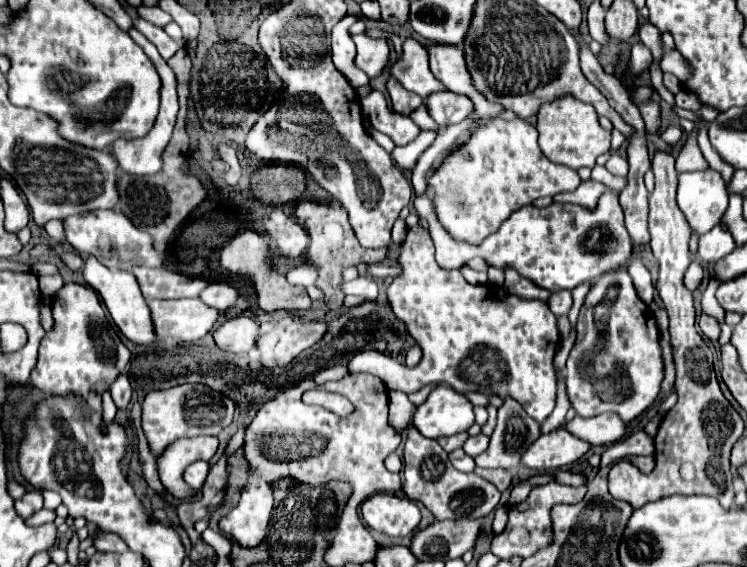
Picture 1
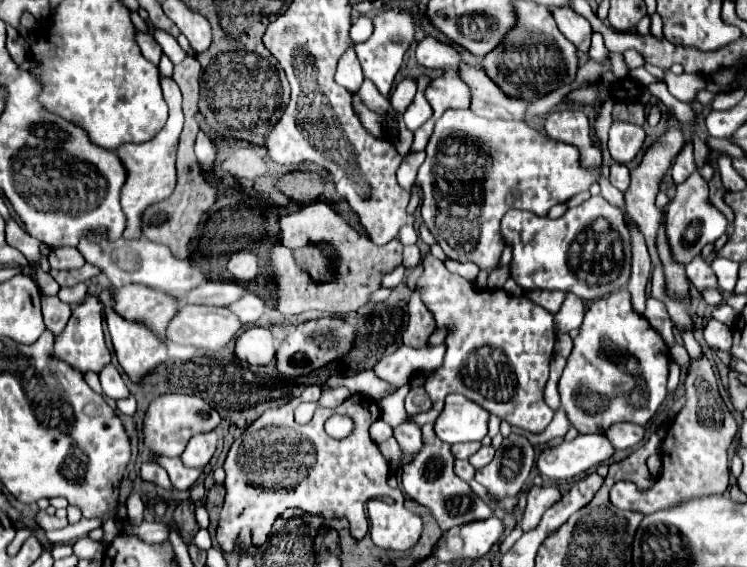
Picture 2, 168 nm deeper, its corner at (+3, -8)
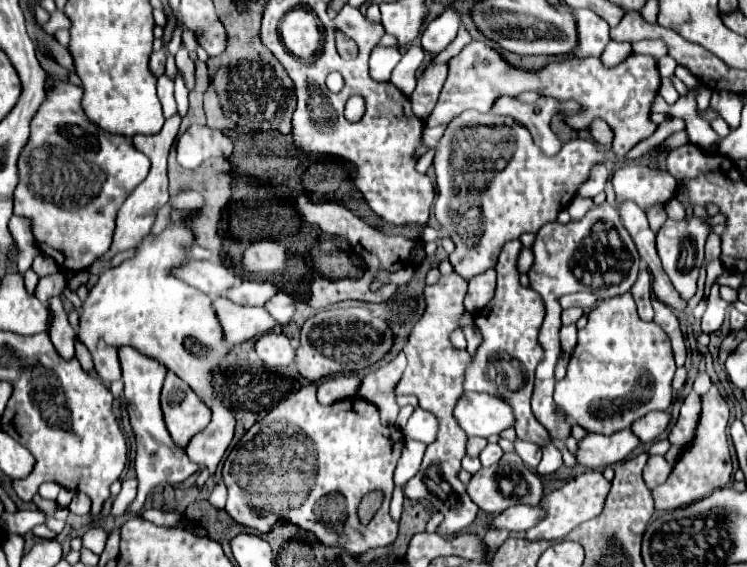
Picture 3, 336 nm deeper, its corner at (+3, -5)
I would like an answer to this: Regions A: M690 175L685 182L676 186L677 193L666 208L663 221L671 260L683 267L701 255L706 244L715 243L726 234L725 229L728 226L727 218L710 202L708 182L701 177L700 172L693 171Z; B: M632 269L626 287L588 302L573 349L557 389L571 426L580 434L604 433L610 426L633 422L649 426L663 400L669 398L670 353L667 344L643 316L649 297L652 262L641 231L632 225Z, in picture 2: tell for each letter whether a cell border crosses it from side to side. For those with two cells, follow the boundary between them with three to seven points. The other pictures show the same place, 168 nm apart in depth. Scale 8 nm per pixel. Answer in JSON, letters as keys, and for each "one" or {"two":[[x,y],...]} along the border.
{"A":"one","B":{"two":[[627,288],[632,307],[642,315]]}}

